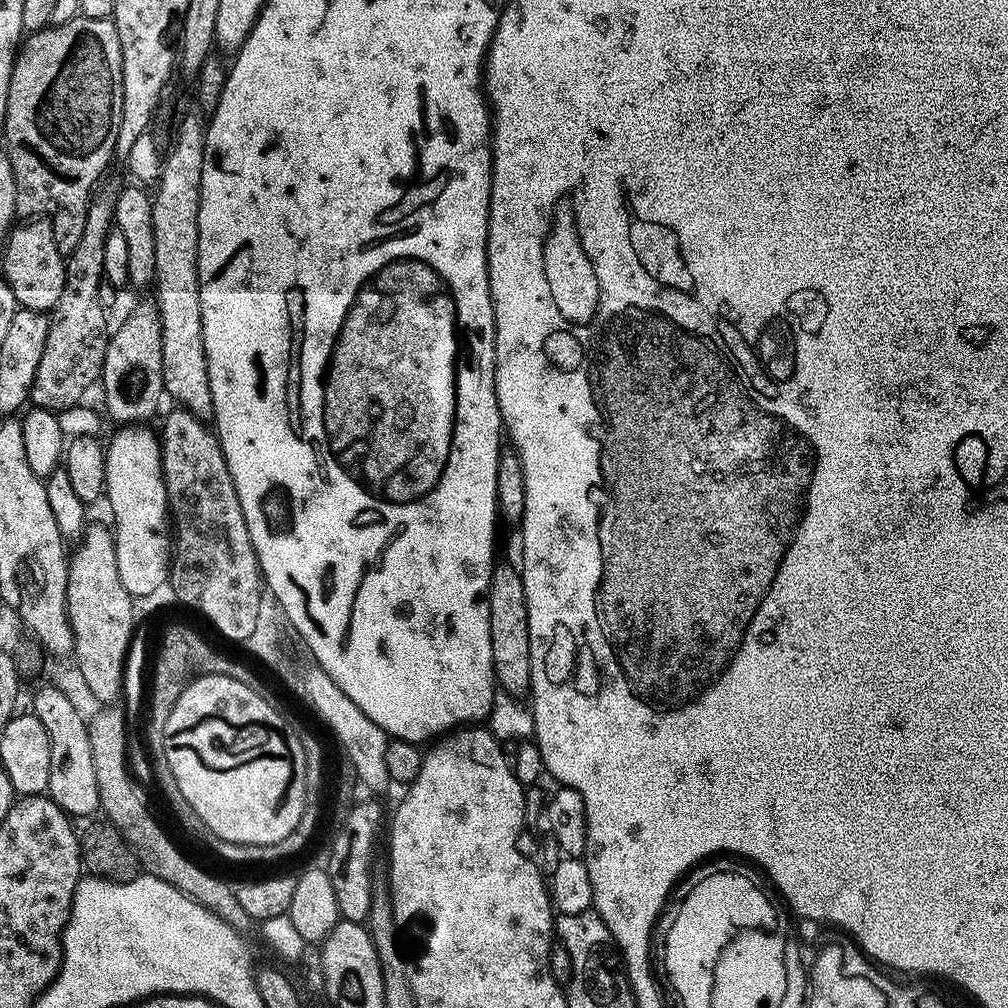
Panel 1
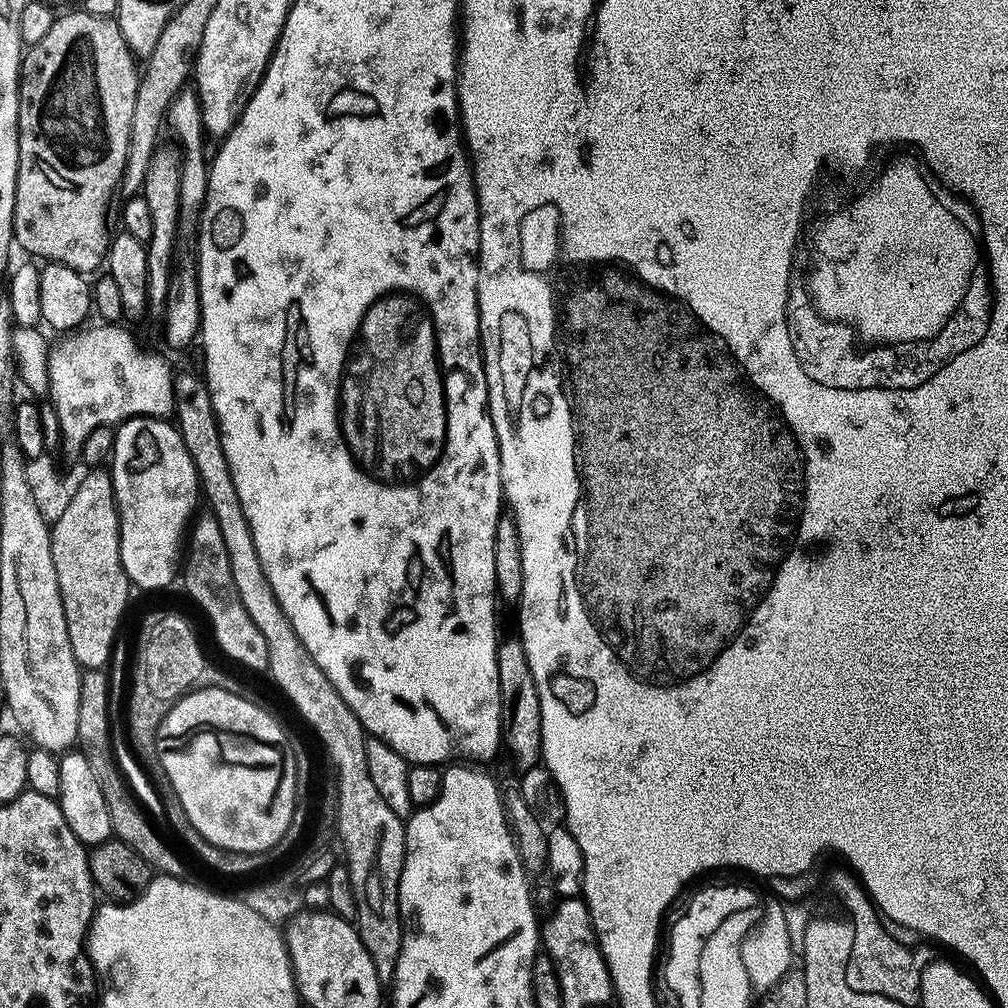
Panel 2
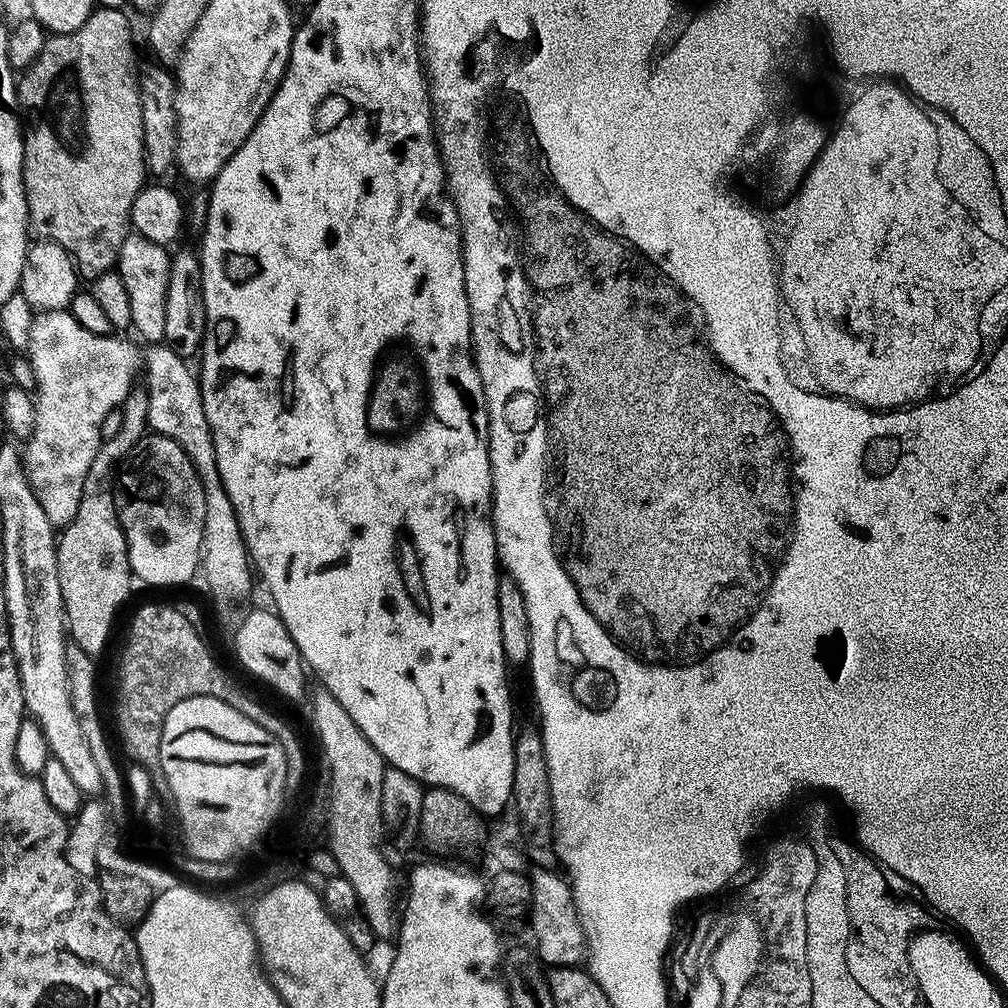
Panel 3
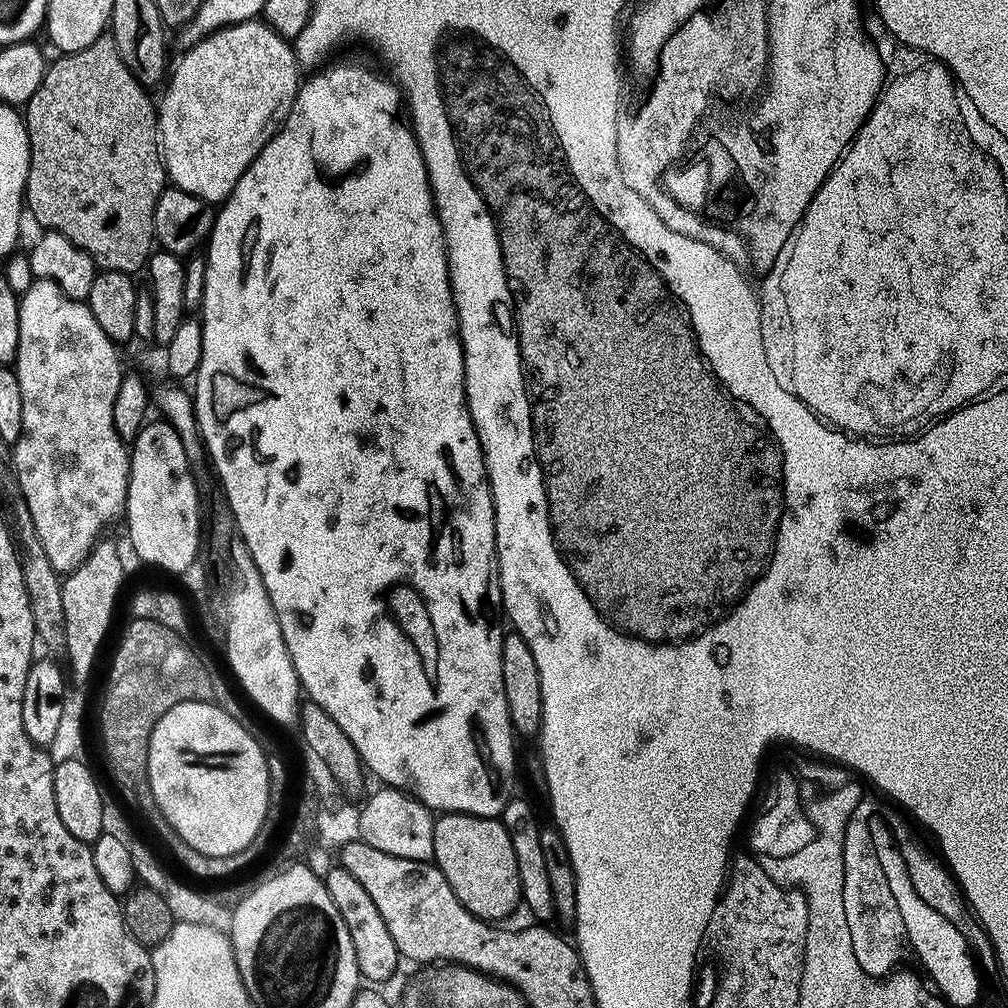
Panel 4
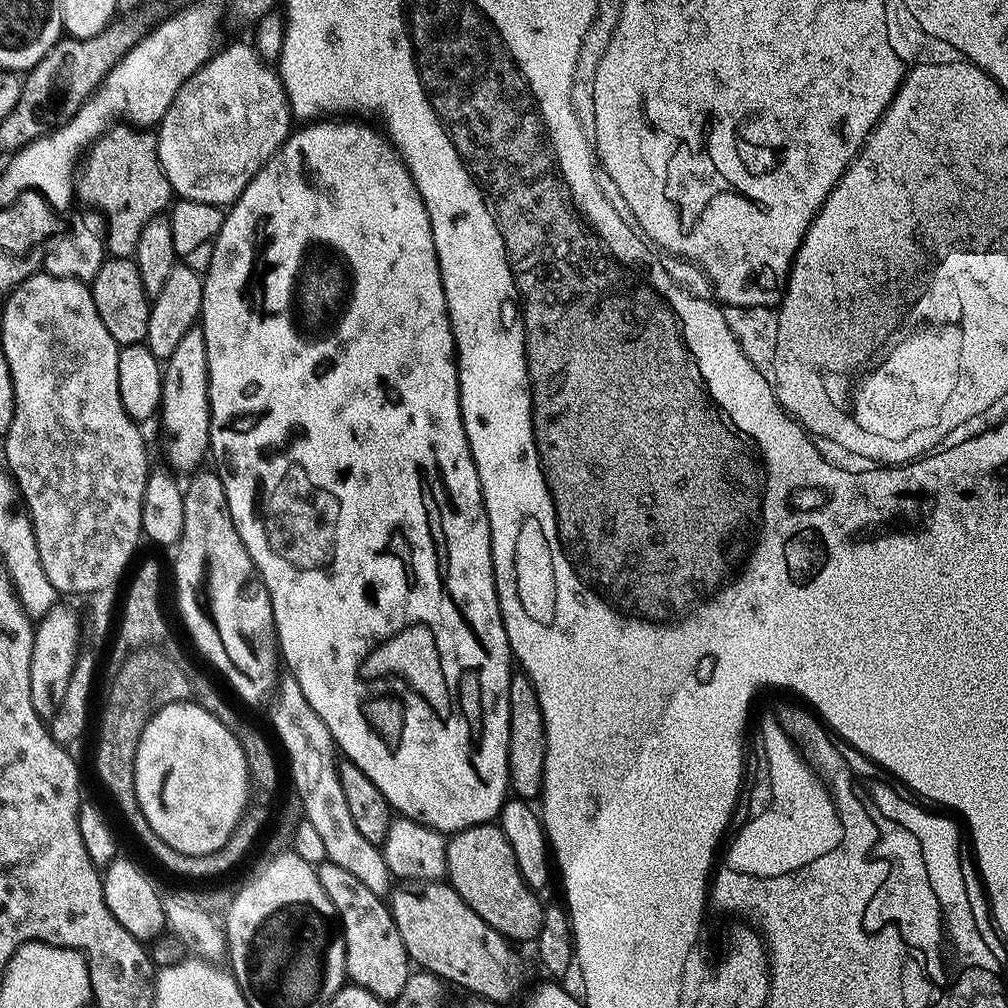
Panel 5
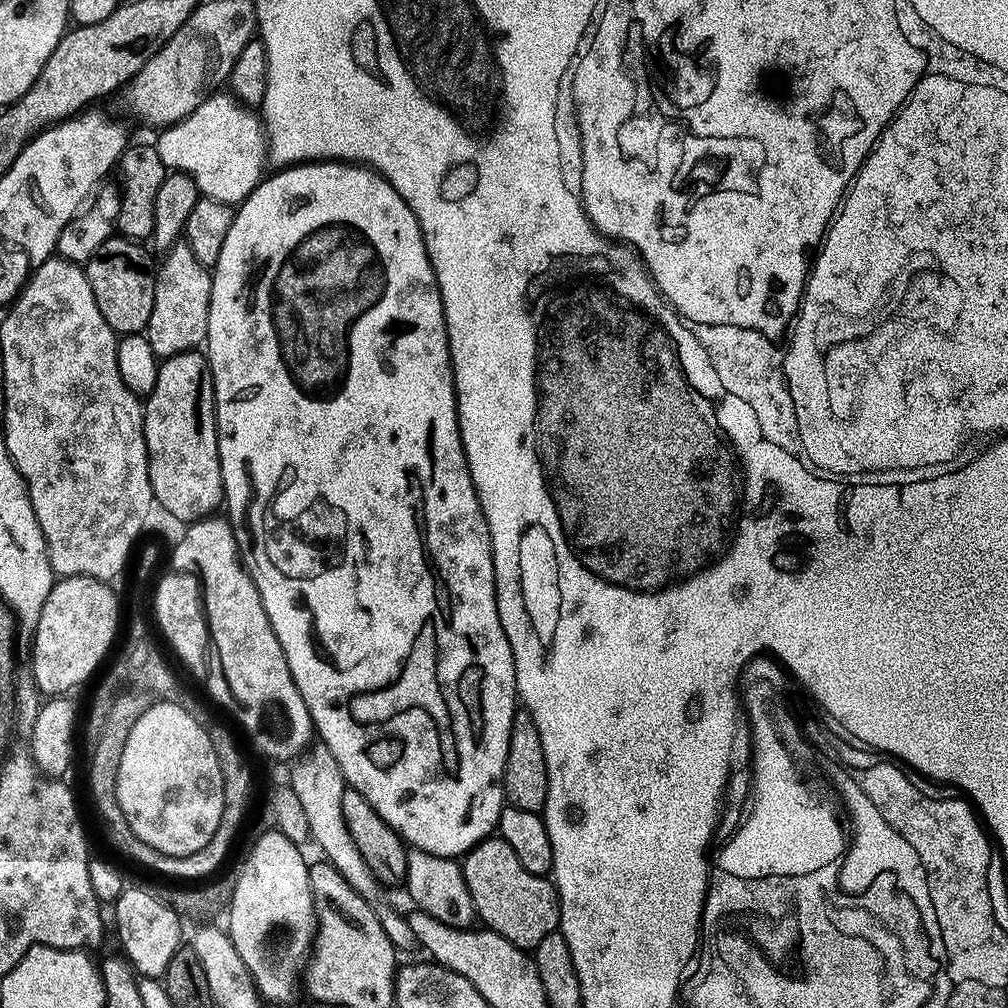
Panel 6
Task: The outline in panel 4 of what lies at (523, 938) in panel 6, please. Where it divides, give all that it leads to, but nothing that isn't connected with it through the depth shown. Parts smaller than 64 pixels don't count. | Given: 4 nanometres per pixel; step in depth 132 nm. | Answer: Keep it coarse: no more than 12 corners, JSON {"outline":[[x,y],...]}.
{"outline":[[500,818],[434,819],[435,866],[462,906],[504,922],[521,891]]}

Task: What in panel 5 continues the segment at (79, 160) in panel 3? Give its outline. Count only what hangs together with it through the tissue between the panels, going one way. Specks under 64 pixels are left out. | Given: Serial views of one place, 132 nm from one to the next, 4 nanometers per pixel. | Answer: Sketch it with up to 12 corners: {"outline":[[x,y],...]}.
{"outline":[[117,122],[88,148],[75,195],[112,256],[174,193],[157,133]]}

